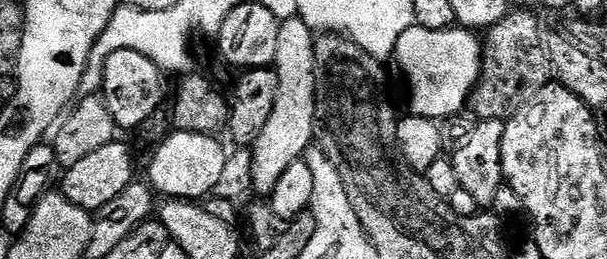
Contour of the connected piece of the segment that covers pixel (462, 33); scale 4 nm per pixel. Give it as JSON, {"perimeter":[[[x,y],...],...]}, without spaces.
{"perimeter":[[[455,26],[444,30],[409,28],[394,47],[393,63],[398,63],[406,88],[410,91],[409,111],[416,116],[439,122],[463,111],[462,104],[471,99],[480,75],[482,44],[469,28]]]}

